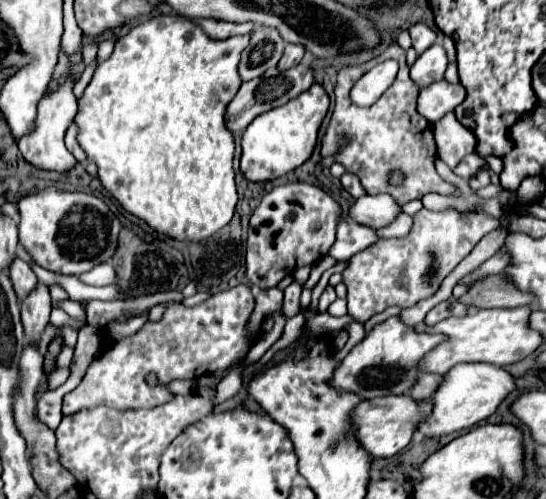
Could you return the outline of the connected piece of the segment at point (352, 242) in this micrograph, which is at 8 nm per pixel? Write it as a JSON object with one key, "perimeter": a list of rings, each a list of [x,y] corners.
{"perimeter":[[[342,220],[336,232],[336,244],[332,246],[330,256],[336,260],[350,260],[356,252],[376,244],[380,238],[374,228],[356,224],[354,220]]]}

